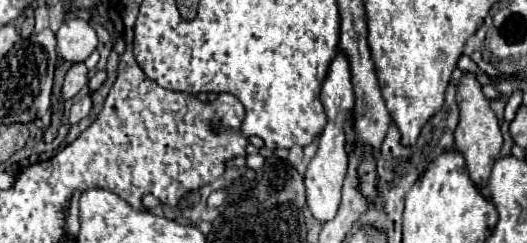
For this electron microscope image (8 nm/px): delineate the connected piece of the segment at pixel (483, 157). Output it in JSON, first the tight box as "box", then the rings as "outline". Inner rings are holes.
{"box":[454,73,502,189],"outline":[[[464,73],[464,77],[460,79],[456,101],[460,105],[460,123],[454,131],[454,147],[466,159],[466,169],[470,173],[470,179],[480,189],[484,189],[488,183],[488,175],[492,171],[492,165],[494,165],[494,161],[500,153],[500,147],[502,147],[502,133],[498,127],[498,119],[496,119],[494,111],[490,109],[490,103],[482,93],[482,85],[476,81],[474,73]]]}

